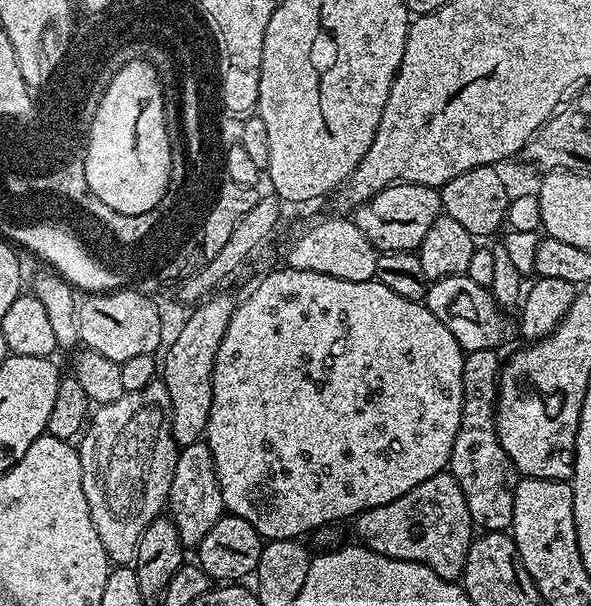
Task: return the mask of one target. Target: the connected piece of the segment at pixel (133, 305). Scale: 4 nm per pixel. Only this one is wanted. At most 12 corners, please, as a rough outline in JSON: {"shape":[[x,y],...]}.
{"shape":[[141,292],[91,293],[79,343],[118,364],[155,355],[163,319]]}

